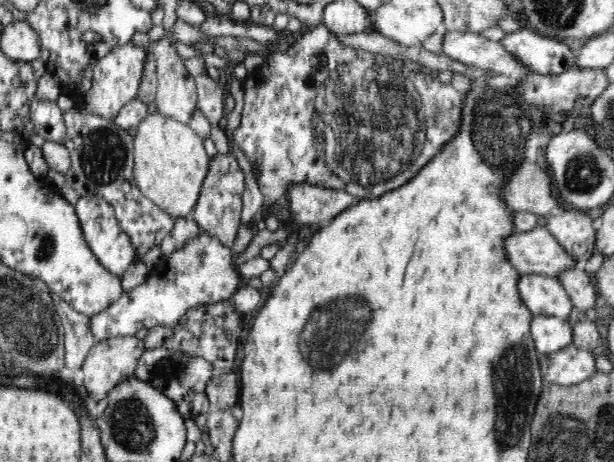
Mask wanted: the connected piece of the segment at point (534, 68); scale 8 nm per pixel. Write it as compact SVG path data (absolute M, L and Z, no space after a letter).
M527 27L506 33L500 44L531 73L559 75L573 69L576 57L567 44Z

